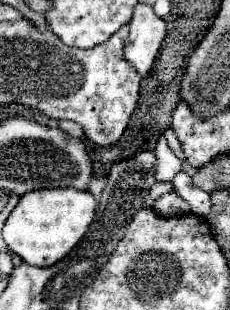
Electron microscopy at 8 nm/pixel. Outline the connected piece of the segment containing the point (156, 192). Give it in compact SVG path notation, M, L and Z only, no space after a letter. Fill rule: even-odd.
M156 182L156 184L152 184L150 186L150 194L148 194L148 198L144 200L144 204L142 204L142 208L150 208L150 204L158 198L158 196L162 196L162 194L168 194L168 192L172 192L174 188L172 188L172 184L168 184L168 182L164 182L164 184L160 184L160 182Z

